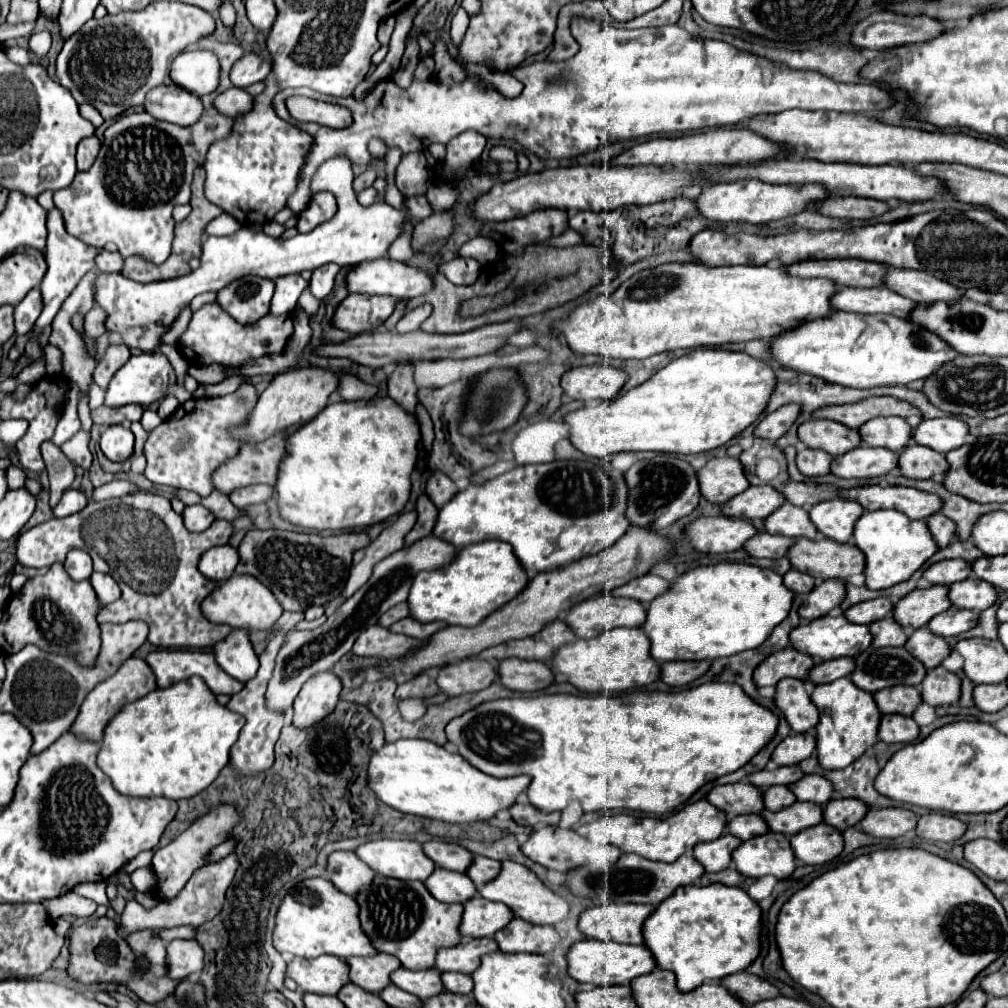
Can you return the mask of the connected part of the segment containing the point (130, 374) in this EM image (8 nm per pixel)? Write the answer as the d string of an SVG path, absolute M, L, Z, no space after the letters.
M143 352L134 354L112 378L108 390L106 390L106 404L108 406L124 406L124 404L152 404L162 400L164 396L175 396L180 404L190 400L192 394L182 391L182 386L178 384L178 378L174 374L172 364L168 358L160 352Z

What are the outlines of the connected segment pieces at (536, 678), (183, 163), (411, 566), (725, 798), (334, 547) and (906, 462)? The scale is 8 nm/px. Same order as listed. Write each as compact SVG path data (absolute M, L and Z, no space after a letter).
M506 658L498 662L498 674L506 688L518 692L544 690L554 682L554 670L544 662L524 662L518 658Z
M148 112L118 118L104 132L102 150L92 168L86 172L78 172L68 188L54 192L54 204L62 210L68 234L96 248L104 248L108 242L112 242L118 246L122 258L140 254L154 264L162 264L170 256L170 244L174 238L172 208L176 204L190 202L190 184L194 170L204 164L208 146L220 138L226 138L232 126L234 118L222 116L218 112L206 112L196 124L186 128L160 122L152 118Z
M438 536L420 538L412 546L398 550L398 552L390 554L388 558L384 558L382 562L378 562L372 570L370 580L360 590L356 590L322 626L318 626L314 630L288 632L286 642L280 646L280 650L276 654L276 666L274 666L272 678L268 682L268 690L266 690L268 710L280 712L280 714L286 714L288 710L292 710L292 702L298 696L298 692L306 680L310 680L320 670L330 670L346 652L352 650L352 644L356 642L356 638L362 630L376 624L378 618L384 612L388 612L392 606L406 602L412 578L418 572L438 570L442 566L448 566L454 560L456 552L458 552L456 546L448 544L446 540L442 540Z
M748 782L724 784L716 786L708 794L708 802L712 802L718 810L726 814L760 814L764 810L762 790Z
M250 530L240 548L240 562L236 566L236 574L250 574L258 578L264 586L272 590L276 600L282 604L288 612L304 612L312 604L326 604L334 598L338 598L346 586L346 580L350 576L350 564L356 550L370 544L370 538L366 532L350 532L350 534L336 534L336 536L320 536L314 532L302 534L302 532L288 532L288 530Z
M912 444L912 446L908 446L908 450L900 452L898 468L908 478L928 480L938 474L944 476L950 466L948 466L948 460L944 454L940 454L932 448L920 446L920 444Z

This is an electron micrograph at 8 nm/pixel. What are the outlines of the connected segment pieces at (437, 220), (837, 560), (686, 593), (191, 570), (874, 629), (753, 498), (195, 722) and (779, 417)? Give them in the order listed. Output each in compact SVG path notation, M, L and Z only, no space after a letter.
M454 210L436 212L436 214L432 214L430 218L422 220L420 224L416 224L412 248L414 248L416 252L420 252L422 242L428 242L428 240L432 240L432 238L448 236L452 230L454 230Z
M800 538L790 550L788 558L792 566L800 572L808 572L818 582L840 578L846 580L848 576L864 572L864 554L860 548L850 544L838 544L834 540L806 540Z
M720 562L714 566L698 566L674 580L672 588L654 598L648 606L648 616L644 622L644 632L648 634L652 648L650 654L658 662L670 660L716 660L724 656L734 656L744 650L754 650L762 646L772 630L788 616L792 608L794 592L782 582L782 576L750 564L740 562Z
M140 492L102 500L100 504L90 502L82 512L66 518L52 518L22 532L18 536L16 556L22 566L44 568L54 562L64 562L72 548L82 548L84 544L88 552L96 552L106 560L110 574L124 590L120 600L100 610L100 624L144 620L150 626L148 642L158 648L208 648L222 642L232 628L226 624L212 624L204 618L200 604L216 590L218 582L206 580L200 574L198 560L206 550L228 544L230 536L232 524L226 520L214 520L206 532L192 534L184 528L182 516L172 510L168 498Z
M886 616L882 620L876 620L870 624L870 632L874 636L872 646L884 648L884 646L904 646L908 636L904 628L894 620L894 616Z
M750 486L746 492L726 502L722 506L722 514L732 518L744 518L744 520L766 518L784 502L786 502L784 494L774 490L772 486Z
M192 676L124 706L106 726L98 766L120 794L192 798L228 764L230 748L242 726L244 718L220 706L206 682Z
M798 404L780 406L778 410L766 414L766 418L756 426L754 436L776 442L780 436L784 436L792 428L792 424L798 420L800 412L802 412L802 408Z

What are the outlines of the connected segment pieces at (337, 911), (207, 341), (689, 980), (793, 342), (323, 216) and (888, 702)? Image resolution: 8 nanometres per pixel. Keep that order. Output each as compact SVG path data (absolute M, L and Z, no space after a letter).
M308 878L282 900L276 914L274 928L274 946L278 952L290 952L300 958L318 958L322 954L332 954L342 960L352 956L376 956L376 948L370 938L364 934L358 920L358 902L356 898L340 892L324 878Z
M218 302L204 304L200 310L192 314L192 320L186 332L178 340L178 350L192 366L206 364L242 364L244 360L260 358L266 354L278 354L284 350L288 338L292 336L292 316L274 316L266 314L256 324L240 324L230 314L226 314Z
M684 886L664 900L644 924L644 942L664 970L672 970L680 992L690 992L704 982L718 982L746 970L760 954L762 908L742 888L734 886Z
M834 312L826 318L802 324L792 332L784 332L778 338L772 338L770 344L772 344L772 354L786 368L796 372L808 372L828 382L842 384L848 388L860 388L860 390L878 388L878 386L908 386L916 380L926 380L928 376L936 374L940 366L958 358L958 352L928 328L888 314Z
M318 192L312 196L310 204L306 206L306 210L302 210L298 214L298 224L296 230L298 232L310 232L314 230L320 222L330 220L336 214L336 198L330 192Z
M896 686L896 688L880 690L880 694L874 694L874 700L882 714L912 716L918 704L922 702L922 696L912 686Z

